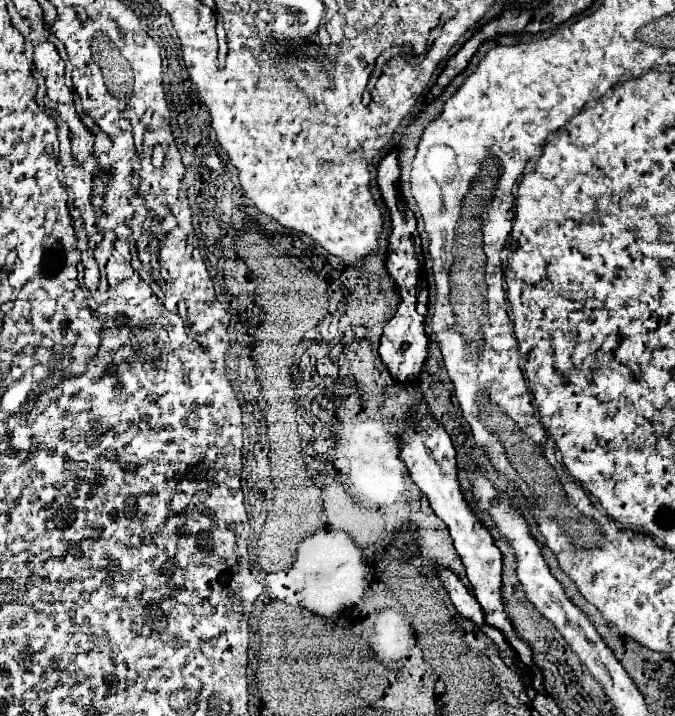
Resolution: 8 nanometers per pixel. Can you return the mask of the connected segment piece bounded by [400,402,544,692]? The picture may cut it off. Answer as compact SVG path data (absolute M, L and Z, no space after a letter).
M422 402L418 406L418 416L412 416L408 420L408 426L414 428L406 430L400 436L400 458L406 462L412 480L418 484L418 488L428 496L432 510L442 518L442 522L448 526L450 536L454 540L454 548L460 554L464 568L466 568L466 576L470 580L470 584L474 586L474 596L480 602L486 622L490 626L496 626L506 640L512 644L512 648L516 650L518 658L522 664L526 664L532 674L534 674L534 688L544 692L544 676L540 672L540 668L532 662L532 648L526 644L526 640L522 640L506 610L504 610L504 600L502 600L502 552L496 548L494 538L490 536L490 532L486 530L486 526L482 524L482 520L474 514L474 510L470 508L470 504L466 502L466 498L462 496L462 486L458 482L458 466L456 466L456 450L452 446L450 436L446 434L446 430L430 416L424 414L426 412L426 404Z

